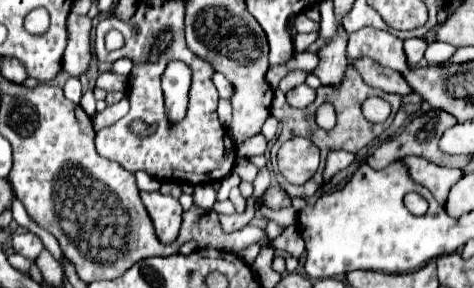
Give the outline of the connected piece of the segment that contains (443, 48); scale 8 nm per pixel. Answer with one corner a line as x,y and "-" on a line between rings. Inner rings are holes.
432,43
432,45
426,49
426,55
424,55
424,57
426,57
428,63
436,65
436,63
442,63
442,61
450,59
456,49
458,49
458,47
452,47
450,43

